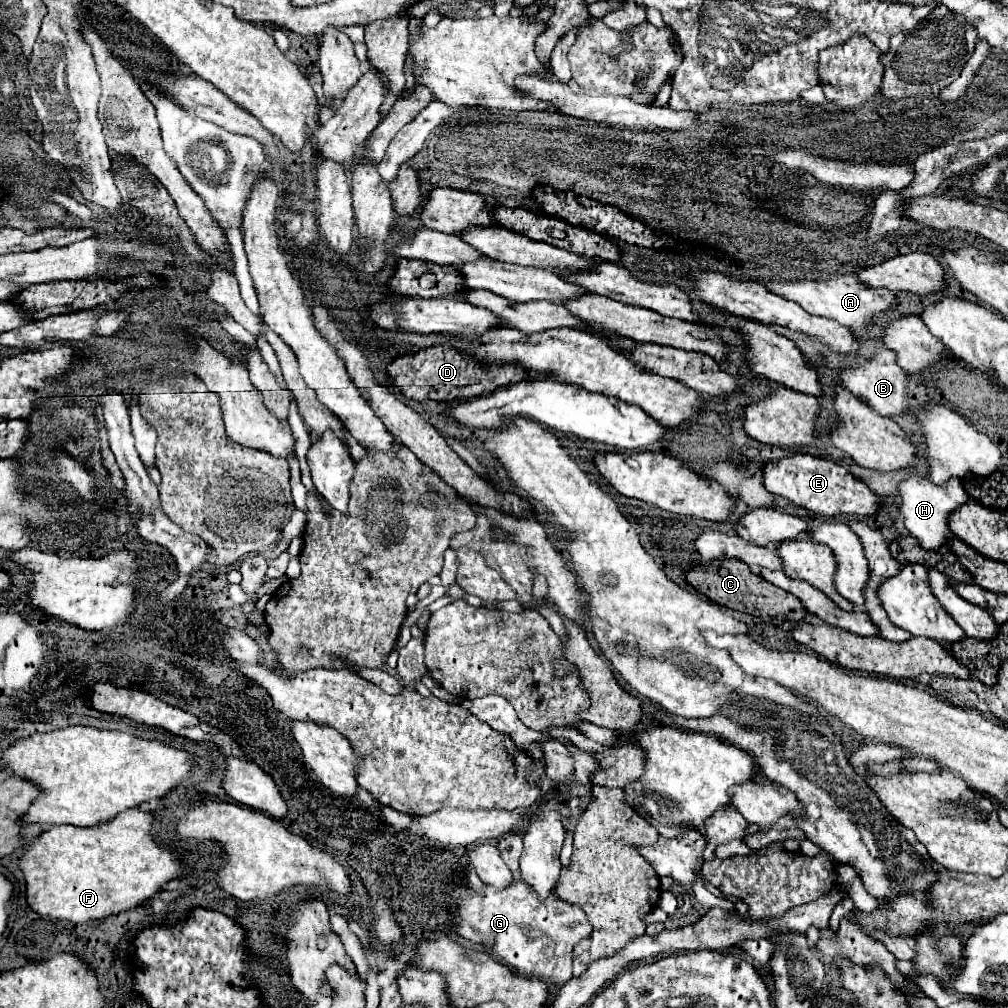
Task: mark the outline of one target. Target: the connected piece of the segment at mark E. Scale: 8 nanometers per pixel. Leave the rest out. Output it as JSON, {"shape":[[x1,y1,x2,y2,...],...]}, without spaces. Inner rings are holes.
{"shape":[[790,455,764,467,764,485,770,493,790,499,794,505,804,507,822,517,836,517,840,513,854,513,872,517,880,511,882,499,860,479,856,479,846,467,812,455]]}

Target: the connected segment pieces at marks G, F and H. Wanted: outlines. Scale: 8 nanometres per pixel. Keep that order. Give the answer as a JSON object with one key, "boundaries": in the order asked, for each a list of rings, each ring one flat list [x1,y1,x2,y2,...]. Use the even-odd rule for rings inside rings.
{"boundaries":[[[514,879,504,889,484,885,480,893,472,887,460,887,456,893,458,915,454,919,454,933,458,937,480,945,484,953,510,965,516,973,550,983,552,989,562,987,572,977,572,949,592,933,592,925,582,907,564,903,556,897,556,887,550,891,546,901,540,901,538,895,520,879],[522,927,538,927,542,939,530,939]],[[126,809,114,819,96,823,92,827,54,825,48,831,40,833,38,837,34,837,34,841,24,849,20,857,20,869,26,881,28,907,44,917,86,923,140,905,142,901,158,893,164,883,178,877,182,871,182,861,176,857,176,853,160,847,152,839,150,829,152,829,150,813,140,809]],[[910,473,906,481,900,483,898,487,900,497,902,497,902,515,904,515,904,525,906,529,922,543,924,549,932,549,938,551,942,545,948,543,950,537,954,537,954,533,950,531,948,525,948,517,958,511,958,507,962,507,964,503,970,501,970,495,966,493,966,489,962,487,962,483,958,479,952,479,946,487,938,487,932,481,924,481,918,475]]]}

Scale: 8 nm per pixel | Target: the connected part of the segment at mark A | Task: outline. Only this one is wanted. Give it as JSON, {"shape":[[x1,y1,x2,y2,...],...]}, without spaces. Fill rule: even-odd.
{"shape":[[844,275,830,281,768,281,766,283,772,293,778,293,784,299,800,303,800,307,814,315,824,315,836,319,840,325,846,325,852,331,870,329,874,325,874,317,882,315,886,309,896,305,896,293,886,287,868,287,866,283,858,281,856,275]]}

